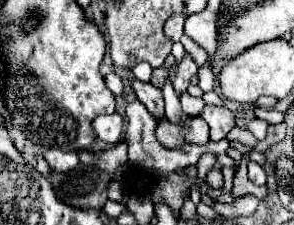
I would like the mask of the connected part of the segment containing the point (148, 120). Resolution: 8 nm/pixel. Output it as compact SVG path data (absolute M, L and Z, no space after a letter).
M133 101L127 105L127 135L125 135L125 141L129 143L129 161L131 163L137 163L141 167L141 171L145 171L147 175L149 173L175 173L177 169L185 169L187 165L197 165L199 157L207 151L221 151L225 153L229 149L229 141L227 139L221 139L221 141L209 141L205 145L183 145L179 149L167 149L163 147L157 137L155 137L155 127L157 127L157 121L149 115L149 111L145 111L145 105L141 101Z

